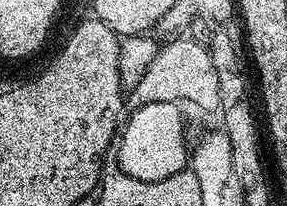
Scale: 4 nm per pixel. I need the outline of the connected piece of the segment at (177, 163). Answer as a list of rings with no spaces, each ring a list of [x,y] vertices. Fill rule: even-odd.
[[[172,101],[136,107],[124,123],[117,152],[119,167],[139,181],[161,181],[175,176],[189,162],[189,148],[185,146],[185,130],[181,112]]]

